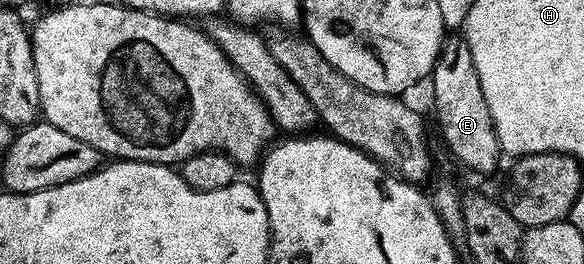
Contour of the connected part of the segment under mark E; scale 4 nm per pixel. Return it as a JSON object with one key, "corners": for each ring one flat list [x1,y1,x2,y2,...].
{"corners":[[450,36,441,47,441,54,431,74,433,81,433,109,437,112,437,121,441,124,441,135,447,148,453,151,453,157,461,165,474,169,477,173,489,173,503,157,501,144,487,107,483,99,483,87,479,83,479,71,475,71,475,59,467,47,464,36]]}

